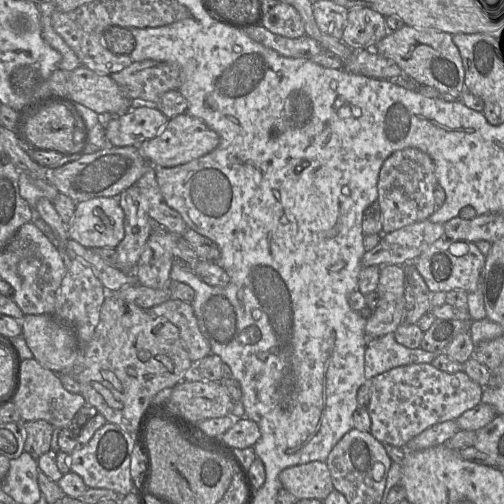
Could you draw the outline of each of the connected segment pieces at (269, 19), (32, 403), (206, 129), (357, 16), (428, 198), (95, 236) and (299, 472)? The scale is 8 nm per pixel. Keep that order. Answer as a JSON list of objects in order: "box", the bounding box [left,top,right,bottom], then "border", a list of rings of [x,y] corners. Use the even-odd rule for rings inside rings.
[{"box":[262,2,305,39],"border":[[[278,2],[263,15],[262,26],[271,33],[296,39],[305,35],[298,11],[289,4]]]},{"box":[14,358,86,428],"border":[[[34,358],[21,363],[20,386],[14,403],[21,421],[45,420],[55,428],[70,427],[76,413],[86,405],[80,393],[70,393],[63,386],[59,374],[43,367]]]},{"box":[138,112,220,167],"border":[[[185,112],[168,119],[162,131],[156,137],[143,141],[138,145],[138,149],[154,167],[174,167],[211,152],[219,142],[220,137],[216,131],[203,120]]]},{"box":[342,7,389,50],"border":[[[368,7],[348,11],[342,41],[353,50],[374,48],[389,33],[385,16]]]},{"box":[378,148,438,233],"border":[[[418,148],[394,152],[383,163],[378,178],[378,198],[382,212],[382,232],[390,233],[428,219],[437,209],[435,187],[438,184],[434,159]]]},{"box":[67,196,124,248],"border":[[[118,196],[96,197],[76,203],[73,218],[67,224],[70,239],[87,248],[115,248],[124,238],[124,211],[119,206]]]},{"box":[279,461,334,501],"border":[[[321,461],[288,467],[280,472],[279,480],[282,488],[297,500],[323,501],[334,490],[328,466],[326,462]]]}]

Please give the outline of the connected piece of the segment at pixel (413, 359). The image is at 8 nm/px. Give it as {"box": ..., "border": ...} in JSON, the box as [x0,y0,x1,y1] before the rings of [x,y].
{"box":[365,333,446,383],"border":[[[388,333],[369,343],[365,350],[365,378],[367,383],[375,376],[411,364],[432,363],[446,348],[428,352],[421,348],[410,349],[399,344],[394,333]]]}

